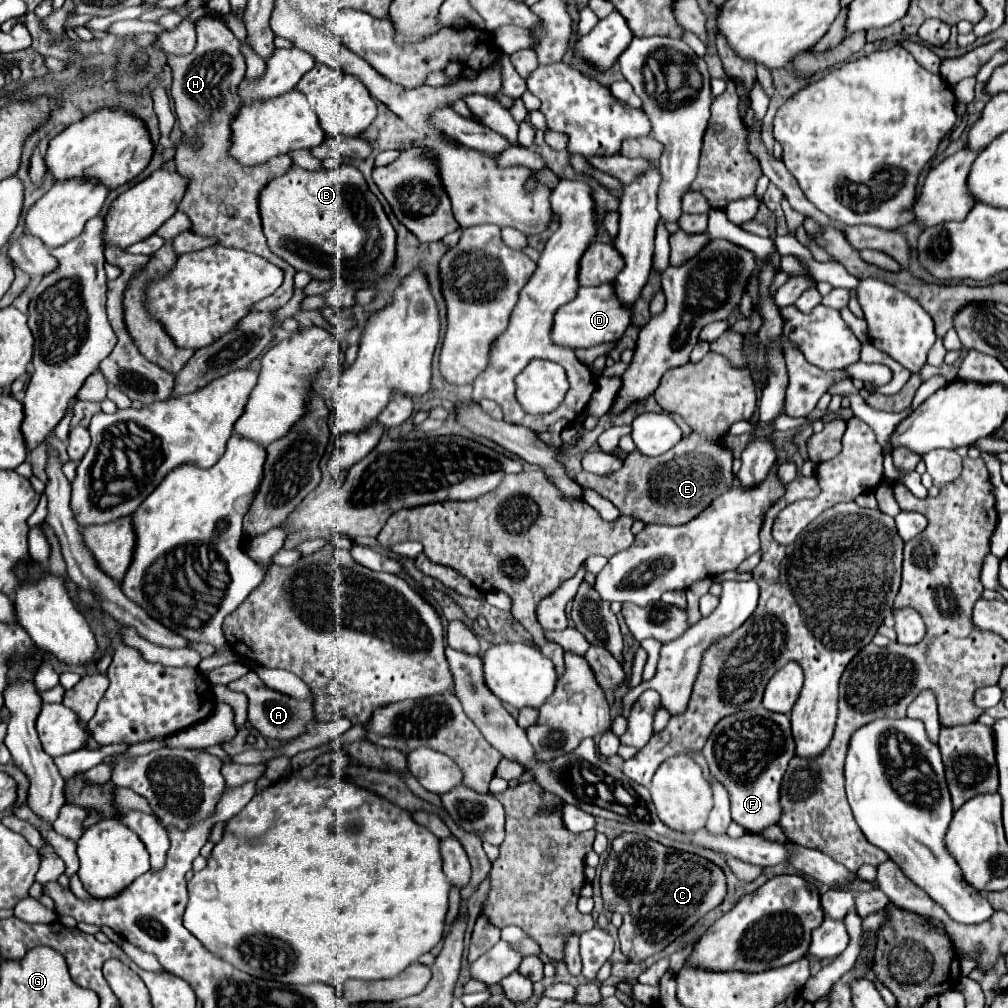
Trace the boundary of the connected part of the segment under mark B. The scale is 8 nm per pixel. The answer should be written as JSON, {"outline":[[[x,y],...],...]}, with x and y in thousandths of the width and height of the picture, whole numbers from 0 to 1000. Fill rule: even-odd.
{"outline":[[[339,162],[331,170],[306,170],[290,164],[280,176],[262,184],[258,217],[268,249],[294,269],[308,271],[310,277],[379,277],[393,255],[393,229],[377,199],[365,188],[361,174],[349,164]],[[339,257],[355,265],[339,265]]]}

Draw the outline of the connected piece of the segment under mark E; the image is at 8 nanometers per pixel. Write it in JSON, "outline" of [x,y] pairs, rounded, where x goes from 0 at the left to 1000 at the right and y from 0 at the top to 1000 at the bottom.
{"outline":[[[700,350],[694,360],[663,366],[649,388],[649,396],[659,408],[677,412],[688,430],[655,453],[625,449],[617,465],[603,473],[573,469],[569,475],[573,481],[585,483],[607,497],[617,511],[639,519],[677,521],[698,507],[706,495],[724,485],[728,475],[726,449],[712,439],[712,434],[718,434],[726,420],[746,414],[752,398],[750,384],[742,366],[728,366],[718,352]]]}

